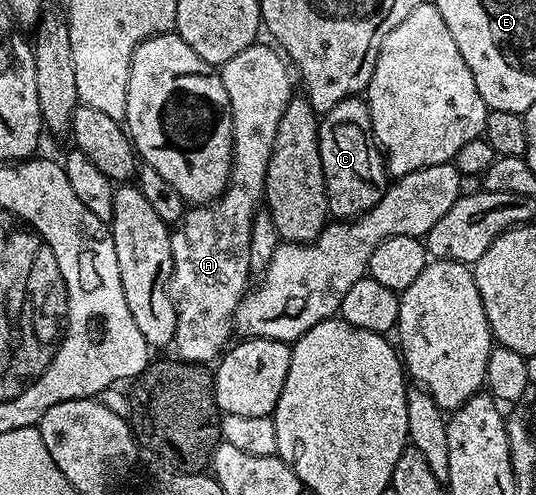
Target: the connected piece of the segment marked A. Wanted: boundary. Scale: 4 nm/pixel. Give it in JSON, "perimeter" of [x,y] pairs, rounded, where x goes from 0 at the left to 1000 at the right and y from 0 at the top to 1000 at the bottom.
{"perimeter":[[[479,87],[459,95],[459,103],[444,103],[437,119],[409,133],[407,145],[422,176],[433,226],[433,349],[425,358],[425,376],[401,406],[353,420],[336,453],[319,465],[321,562],[313,586],[328,630],[325,705],[336,711],[330,713],[334,727],[353,733],[390,733],[388,729],[396,727],[401,731],[420,711],[427,695],[425,679],[437,673],[440,622],[448,618],[448,608],[466,576],[463,541],[470,440],[481,428],[478,412],[487,412],[493,396],[496,345],[511,281],[519,273],[519,253],[526,248],[526,228],[534,224],[549,194],[549,156],[541,145],[539,125],[506,89],[500,91]]]}

